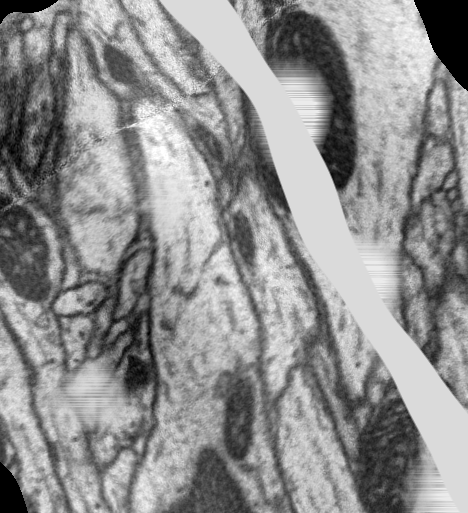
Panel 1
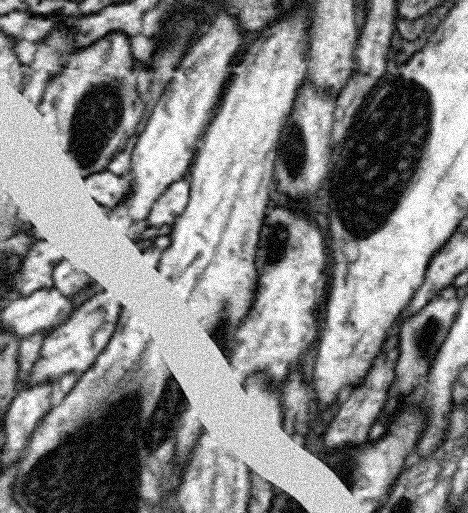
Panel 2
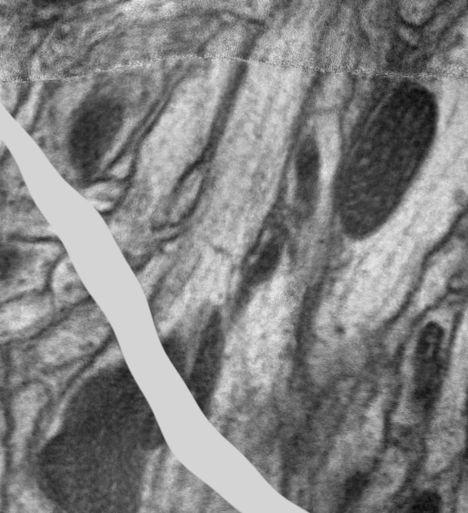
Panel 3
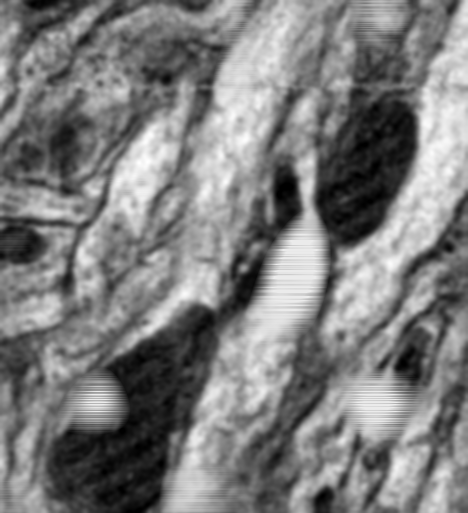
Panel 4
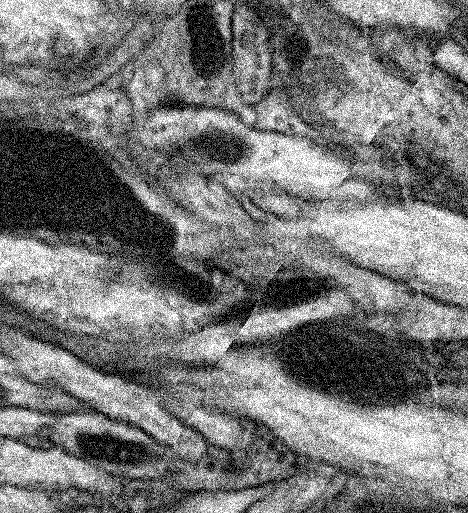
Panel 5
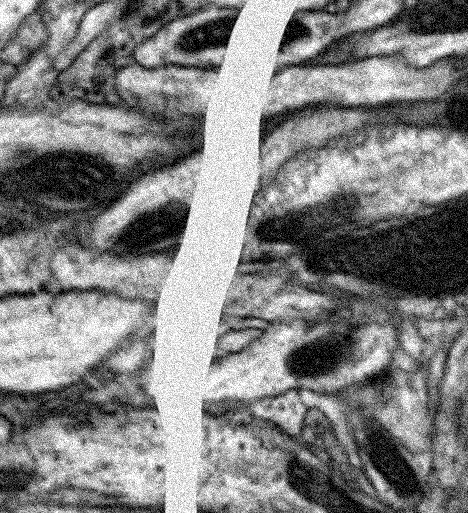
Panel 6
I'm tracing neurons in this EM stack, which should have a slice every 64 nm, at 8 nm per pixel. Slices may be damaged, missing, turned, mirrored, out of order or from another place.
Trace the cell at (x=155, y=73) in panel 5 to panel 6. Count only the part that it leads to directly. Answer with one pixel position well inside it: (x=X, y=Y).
(x=407, y=419)

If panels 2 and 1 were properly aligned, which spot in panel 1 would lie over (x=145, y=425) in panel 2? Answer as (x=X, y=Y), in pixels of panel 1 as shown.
(x=228, y=444)

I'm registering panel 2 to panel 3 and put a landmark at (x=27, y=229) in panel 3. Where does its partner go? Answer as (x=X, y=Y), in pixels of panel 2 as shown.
(x=20, y=233)

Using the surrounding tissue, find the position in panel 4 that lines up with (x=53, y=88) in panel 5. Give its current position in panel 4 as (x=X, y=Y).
(x=32, y=403)

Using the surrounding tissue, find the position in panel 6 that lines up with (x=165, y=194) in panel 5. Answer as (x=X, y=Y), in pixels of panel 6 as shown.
(x=333, y=293)

